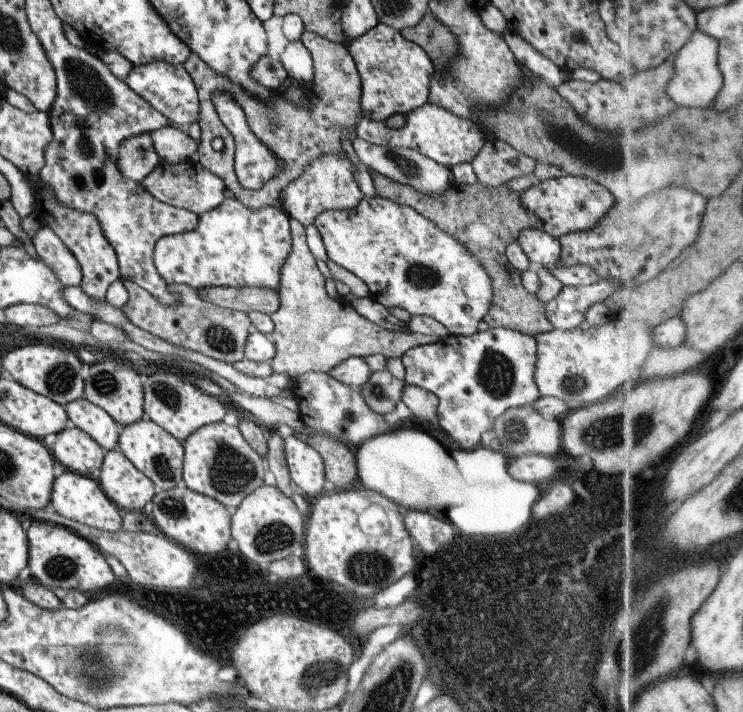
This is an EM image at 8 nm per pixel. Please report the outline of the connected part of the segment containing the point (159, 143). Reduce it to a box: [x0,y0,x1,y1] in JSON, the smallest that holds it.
[151,125,198,164]

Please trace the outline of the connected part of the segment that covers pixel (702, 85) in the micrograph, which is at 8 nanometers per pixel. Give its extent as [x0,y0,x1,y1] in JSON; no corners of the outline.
[668,31,724,107]

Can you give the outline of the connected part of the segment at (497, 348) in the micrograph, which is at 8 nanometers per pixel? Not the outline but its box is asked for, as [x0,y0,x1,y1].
[401,327,540,449]

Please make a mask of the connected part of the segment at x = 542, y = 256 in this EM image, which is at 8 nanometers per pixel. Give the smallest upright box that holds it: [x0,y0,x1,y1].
[517,229,561,267]

